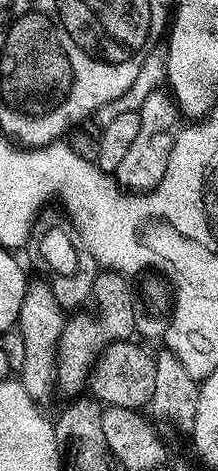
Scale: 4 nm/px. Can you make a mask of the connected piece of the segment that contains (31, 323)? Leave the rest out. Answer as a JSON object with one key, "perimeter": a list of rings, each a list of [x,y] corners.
{"perimeter":[[[32,281],[25,292],[25,300],[21,300],[21,312],[17,328],[25,340],[25,364],[17,372],[17,380],[24,386],[29,396],[42,400],[52,395],[56,385],[56,354],[59,337],[65,330],[63,324],[65,311],[57,304],[57,296],[53,296],[50,285],[46,281]]]}

